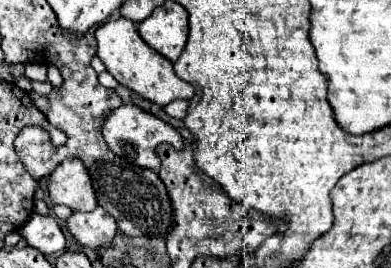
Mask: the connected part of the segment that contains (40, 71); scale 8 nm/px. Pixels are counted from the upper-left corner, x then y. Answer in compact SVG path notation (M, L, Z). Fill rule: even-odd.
M30 63L26 65L26 77L30 77L32 81L48 81L48 67L38 65L38 63Z

